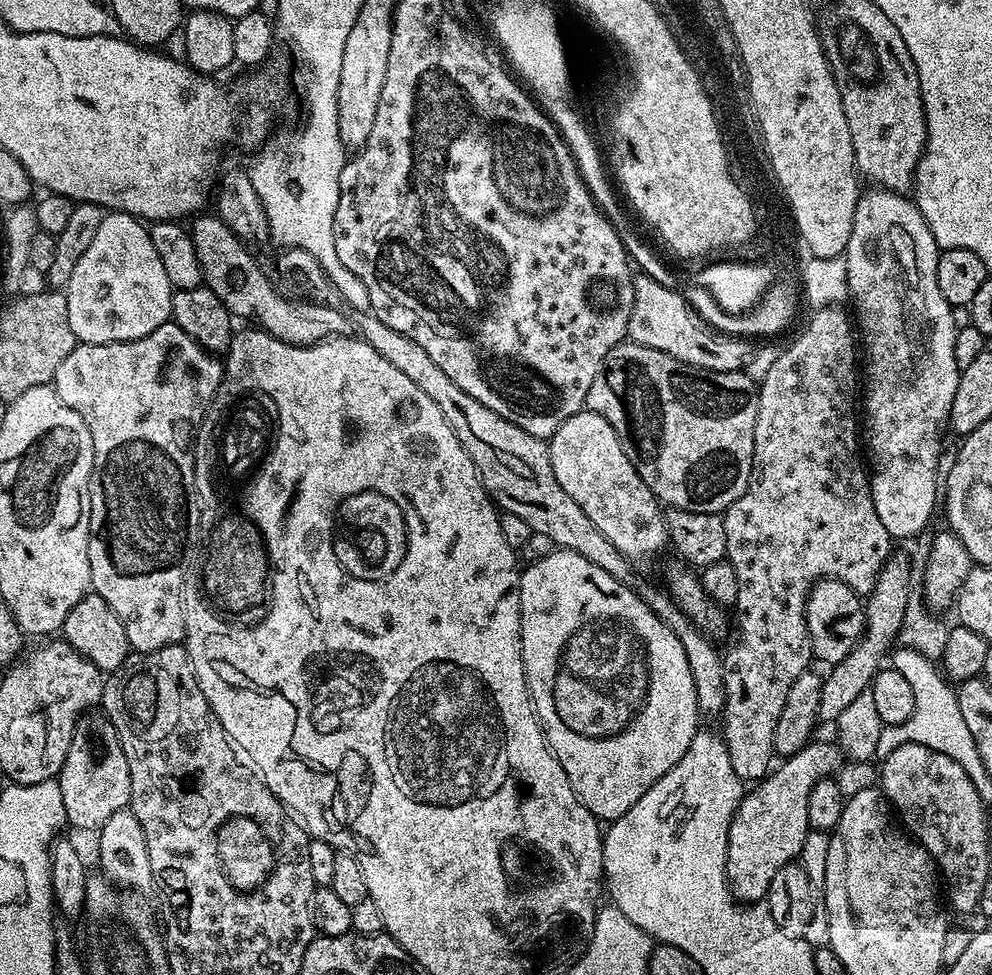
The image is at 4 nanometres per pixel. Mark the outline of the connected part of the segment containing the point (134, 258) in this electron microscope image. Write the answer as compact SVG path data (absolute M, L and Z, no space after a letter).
M109 211L66 285L70 330L82 344L146 338L158 326L169 323L173 291L162 258L154 250L151 231L135 216Z

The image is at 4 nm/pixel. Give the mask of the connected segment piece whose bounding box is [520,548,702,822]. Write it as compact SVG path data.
M561 548L546 558L531 561L527 567L520 574L520 649L528 684L552 684L556 652L560 652L564 636L568 636L580 620L588 620L588 616L624 616L624 620L648 640L648 656L652 656L652 696L648 696L644 716L640 716L620 740L580 740L580 736L572 736L552 712L544 712L539 720L548 748L562 766L582 806L586 806L597 821L617 820L686 754L698 730L696 719L701 719L702 713L682 642L678 642L674 630L650 610L643 596L606 574L606 570L594 566L594 562L586 562L582 554Z

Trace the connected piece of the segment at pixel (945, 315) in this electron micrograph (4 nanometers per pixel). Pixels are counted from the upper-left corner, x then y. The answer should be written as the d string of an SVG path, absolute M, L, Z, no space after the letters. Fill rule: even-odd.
M872 186L868 189L861 191L860 197L858 198L858 202L856 203L856 209L854 210L854 226L852 227L852 233L850 234L850 242L846 246L846 250L844 251L843 260L845 262L845 268L848 271L848 295L850 297L851 303L856 303L856 312L854 311L854 320L858 325L858 336L862 341L862 360L868 363L868 381L863 381L862 384L862 424L868 427L868 448L872 451L872 464L870 460L870 483L872 485L872 497L874 498L874 510L878 514L878 518L882 518L882 526L886 526L886 530L892 537L894 537L897 541L900 540L908 540L911 536L916 536L920 531L923 530L924 527L927 526L928 523L932 520L932 511L937 511L938 508L938 496L936 500L936 479L941 479L942 476L942 468L940 472L940 435L943 434L944 428L946 432L946 425L948 424L948 415L950 414L950 406L954 402L954 390L958 390L958 378L960 377L961 368L958 366L958 362L954 362L954 338L956 337L958 331L958 323L956 324L956 320L952 317L952 312L954 312L953 305L950 305L946 302L946 298L942 298L942 290L938 290L938 274L936 271L938 270L938 258L941 254L941 249L936 247L936 239L934 238L934 234L930 234L930 224L926 222L926 218L922 218L922 214L918 210L918 206L916 205L915 199L909 198L907 195L892 192L889 188L881 188L879 186Z

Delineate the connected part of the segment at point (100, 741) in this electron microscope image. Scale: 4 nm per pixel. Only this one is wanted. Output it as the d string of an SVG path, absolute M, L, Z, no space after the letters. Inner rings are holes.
M89 710L76 721L58 785L65 804L65 818L71 827L99 830L110 814L118 814L118 810L129 807L132 799L130 766L126 766L122 742L103 711Z

